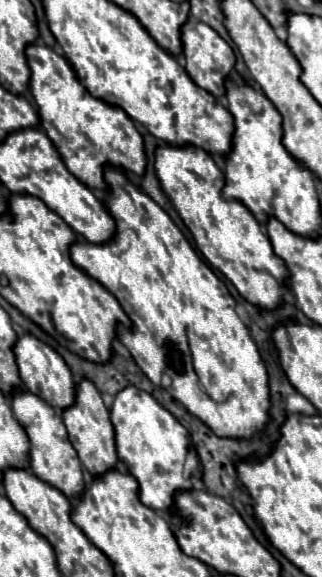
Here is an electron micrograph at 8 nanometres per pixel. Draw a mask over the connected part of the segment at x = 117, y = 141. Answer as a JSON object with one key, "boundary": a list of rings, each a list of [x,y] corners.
{"boundary":[[[31,43],[27,45],[25,55],[31,69],[29,91],[39,109],[39,125],[55,145],[67,169],[79,181],[97,189],[105,189],[105,165],[143,175],[147,163],[143,153],[143,137],[135,129],[129,115],[123,109],[109,105],[107,101],[91,97],[91,93],[81,85],[81,81],[73,73],[67,59],[55,49]]]}

